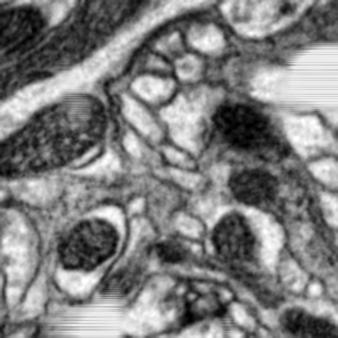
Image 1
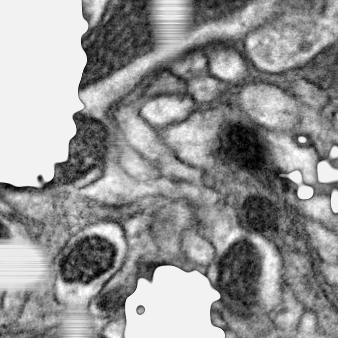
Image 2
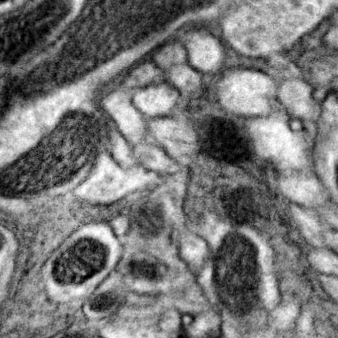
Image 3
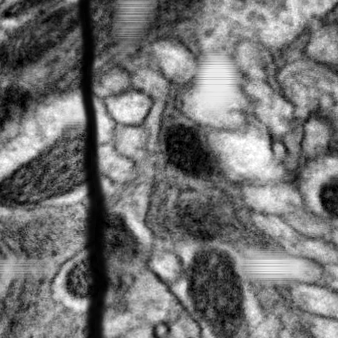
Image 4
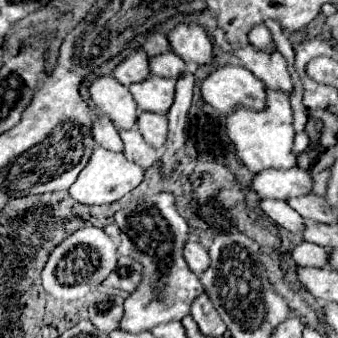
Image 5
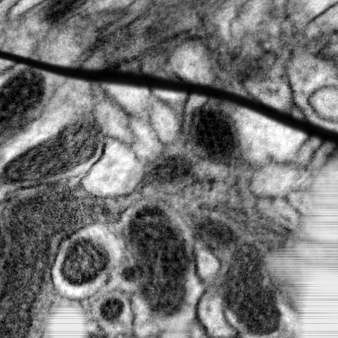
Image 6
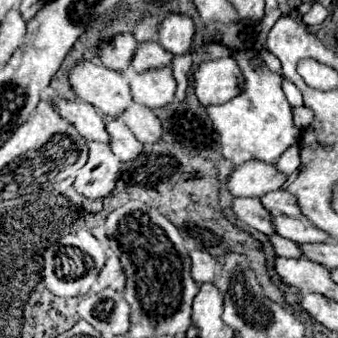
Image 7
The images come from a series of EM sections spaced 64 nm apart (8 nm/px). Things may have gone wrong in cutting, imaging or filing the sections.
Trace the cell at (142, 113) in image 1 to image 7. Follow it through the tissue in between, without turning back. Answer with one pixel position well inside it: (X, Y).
(105, 89)

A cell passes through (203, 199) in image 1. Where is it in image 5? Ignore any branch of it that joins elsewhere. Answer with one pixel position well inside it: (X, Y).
(239, 286)

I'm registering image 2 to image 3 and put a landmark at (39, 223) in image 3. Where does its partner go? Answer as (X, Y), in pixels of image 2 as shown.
(45, 218)

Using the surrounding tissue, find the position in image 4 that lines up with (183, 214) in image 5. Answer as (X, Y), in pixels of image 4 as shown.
(148, 225)

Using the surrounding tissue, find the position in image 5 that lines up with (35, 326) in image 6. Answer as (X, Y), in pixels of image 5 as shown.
(28, 331)

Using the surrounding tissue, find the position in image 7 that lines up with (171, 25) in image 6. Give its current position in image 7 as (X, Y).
(164, 2)

